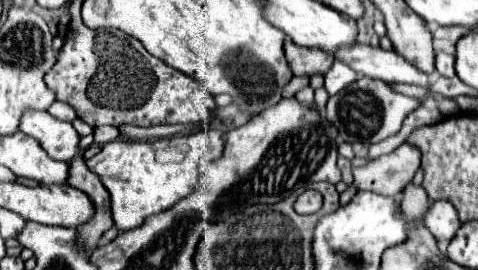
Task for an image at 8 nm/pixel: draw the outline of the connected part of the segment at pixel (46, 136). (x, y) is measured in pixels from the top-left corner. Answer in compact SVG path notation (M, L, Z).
M26 109L20 119L20 131L34 137L42 149L58 161L70 161L78 153L78 133L70 123L58 121L48 111Z

